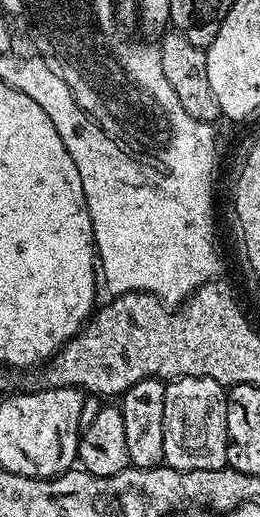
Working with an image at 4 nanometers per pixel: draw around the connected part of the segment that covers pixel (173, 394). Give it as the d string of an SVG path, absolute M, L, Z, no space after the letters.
M177 378L169 381L164 388L164 462L180 474L189 476L189 474L200 474L203 470L212 470L210 472L220 472L228 466L228 395L225 387L220 383L209 378Z

